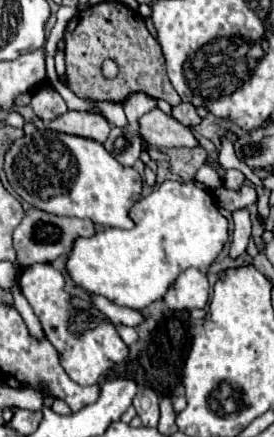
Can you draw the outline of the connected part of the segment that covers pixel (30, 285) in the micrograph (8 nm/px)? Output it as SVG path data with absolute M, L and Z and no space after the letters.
M51 264L25 266L23 270L19 270L17 280L19 280L21 292L27 298L27 302L31 304L35 316L41 320L47 340L57 348L57 352L61 356L61 366L69 374L71 380L75 380L81 386L99 384L99 380L103 378L105 372L109 372L111 368L115 368L117 364L127 360L129 346L121 340L117 326L137 326L137 310L115 306L111 300L91 294L89 296L91 306L95 310L99 310L103 314L103 318L107 318L107 322L103 322L101 318L87 312L87 320L95 322L95 328L79 334L79 332L71 332L71 328L69 328L69 322L71 322L73 314L77 312L77 308L69 302L71 294L65 292L65 276L61 270L55 270Z

